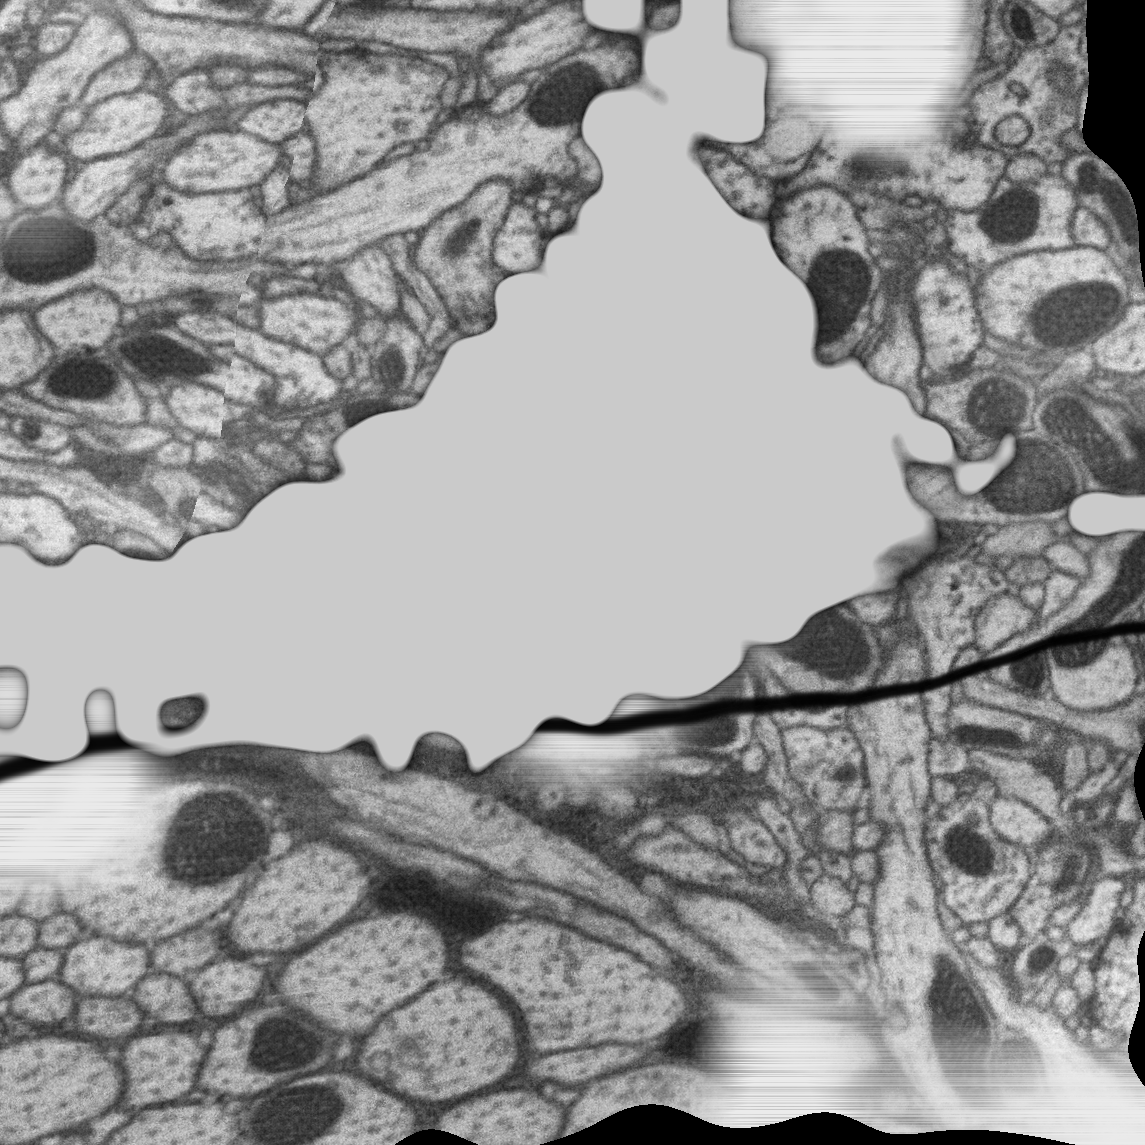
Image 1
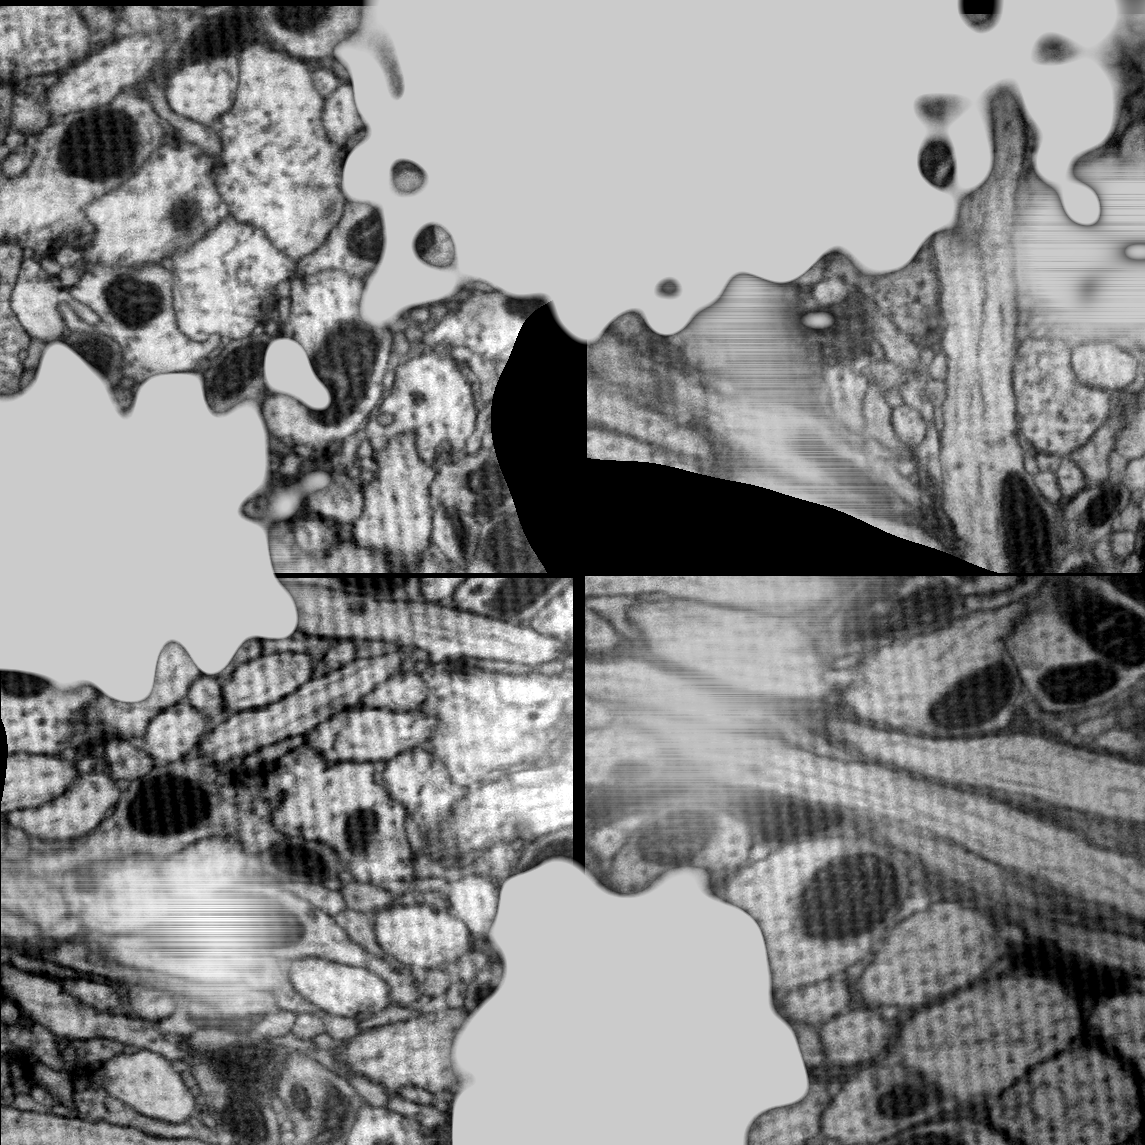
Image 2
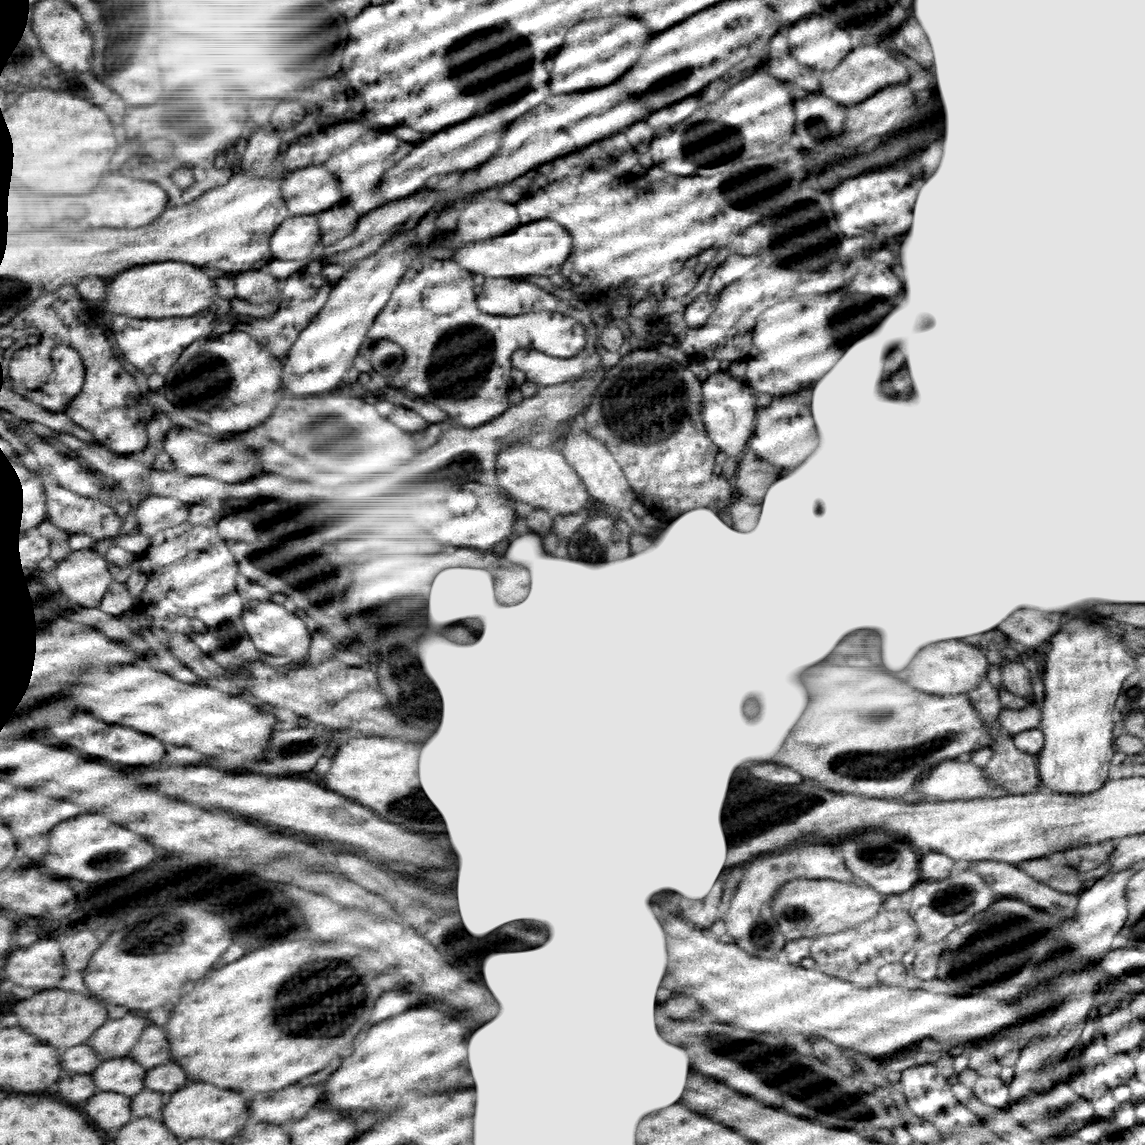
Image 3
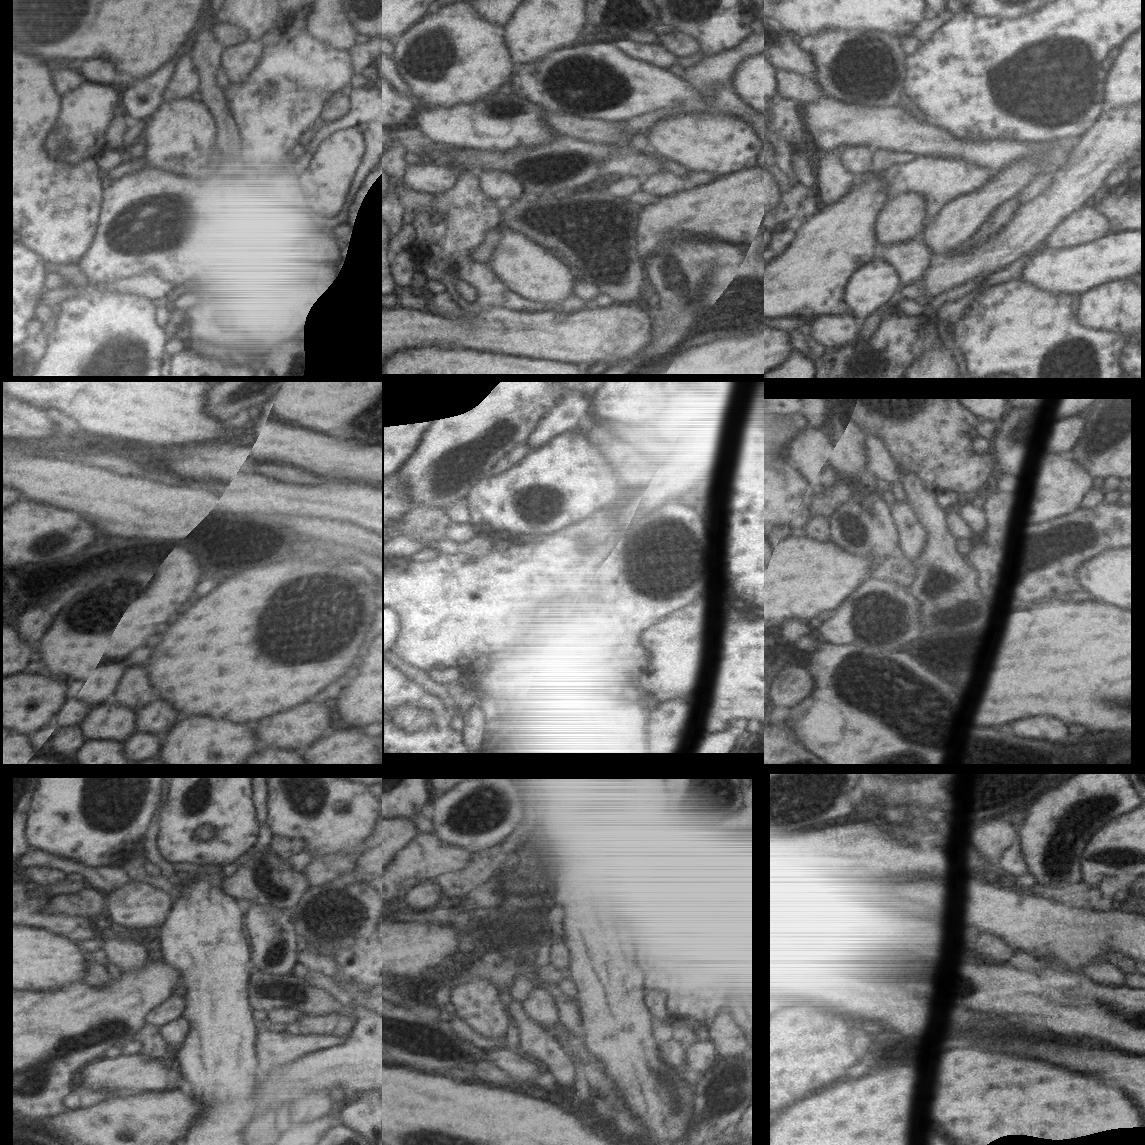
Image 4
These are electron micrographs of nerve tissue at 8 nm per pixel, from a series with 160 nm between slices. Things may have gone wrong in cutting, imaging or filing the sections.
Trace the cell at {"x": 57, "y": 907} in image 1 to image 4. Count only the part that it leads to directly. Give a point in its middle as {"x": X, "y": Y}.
{"x": 136, "y": 692}

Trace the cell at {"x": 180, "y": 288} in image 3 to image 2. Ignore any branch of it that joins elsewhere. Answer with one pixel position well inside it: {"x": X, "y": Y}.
{"x": 26, "y": 781}

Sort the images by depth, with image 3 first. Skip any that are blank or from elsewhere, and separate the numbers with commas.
3, 4, 2, 1

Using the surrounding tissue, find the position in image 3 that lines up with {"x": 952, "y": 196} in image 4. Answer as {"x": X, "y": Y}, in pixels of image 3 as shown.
{"x": 377, "y": 166}

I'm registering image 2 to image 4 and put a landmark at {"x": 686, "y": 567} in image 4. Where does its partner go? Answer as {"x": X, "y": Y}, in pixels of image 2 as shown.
{"x": 128, "y": 152}

